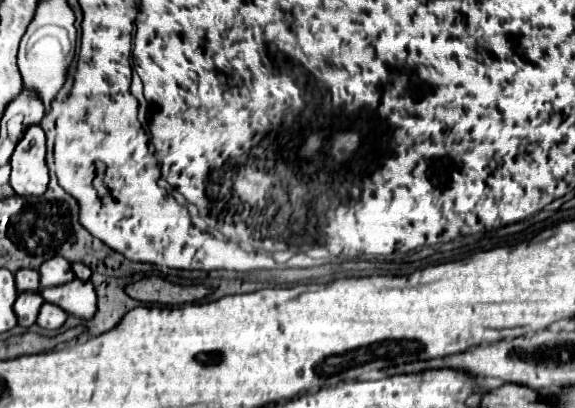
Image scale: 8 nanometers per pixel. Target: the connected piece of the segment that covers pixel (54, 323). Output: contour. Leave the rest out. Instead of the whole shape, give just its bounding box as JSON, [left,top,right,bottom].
[37,304,67,330]

